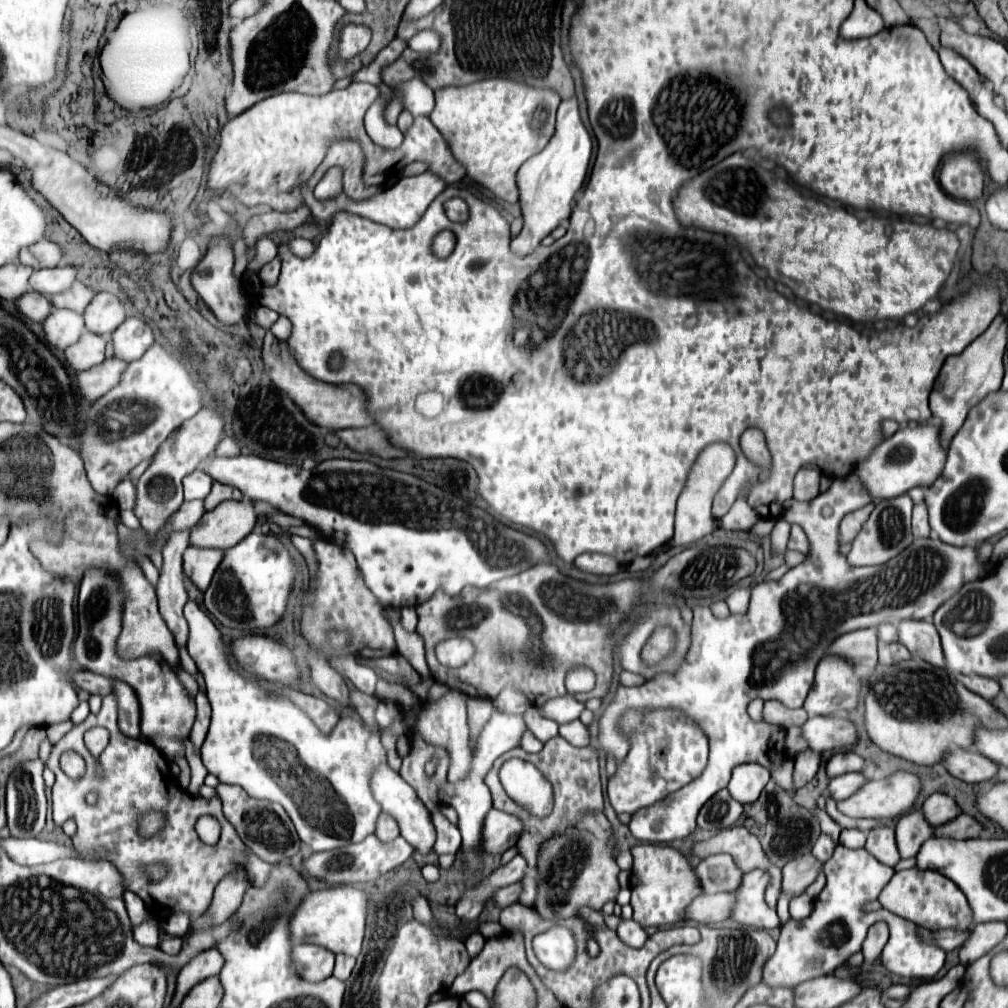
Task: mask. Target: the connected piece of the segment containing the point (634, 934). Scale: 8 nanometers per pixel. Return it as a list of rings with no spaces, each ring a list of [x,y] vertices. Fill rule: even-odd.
[[[621,920],[617,926],[617,934],[627,946],[633,946],[633,948],[643,946],[647,940],[647,932],[635,920]]]

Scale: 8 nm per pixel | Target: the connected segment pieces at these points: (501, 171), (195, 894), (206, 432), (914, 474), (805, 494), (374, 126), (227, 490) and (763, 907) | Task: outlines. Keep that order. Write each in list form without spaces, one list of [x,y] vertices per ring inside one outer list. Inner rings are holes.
[[[487,78],[467,86],[439,88],[435,90],[435,98],[437,104],[429,118],[451,144],[453,156],[467,168],[467,176],[489,188],[497,198],[505,202],[517,202],[517,170],[527,158],[541,152],[551,140],[555,132],[555,112],[561,102],[559,94],[553,88],[535,88],[509,78]]]
[[[115,694],[103,696],[101,710],[97,714],[89,714],[85,722],[73,726],[73,730],[51,748],[47,768],[55,772],[55,784],[51,788],[55,824],[63,826],[69,818],[75,820],[77,834],[73,836],[73,846],[83,848],[83,852],[87,852],[87,848],[111,850],[111,862],[123,874],[125,888],[135,892],[147,904],[149,914],[157,916],[159,920],[165,920],[177,910],[189,912],[191,920],[199,918],[209,908],[217,882],[225,874],[233,874],[243,868],[245,846],[235,828],[225,820],[221,812],[221,800],[203,798],[203,802],[195,802],[185,790],[181,790],[177,778],[169,772],[169,762],[151,742],[123,736],[117,726]],[[93,726],[103,726],[111,734],[107,748],[97,758],[83,744],[85,730]],[[63,750],[75,750],[85,758],[87,772],[83,778],[71,780],[61,772],[59,756]],[[97,764],[103,768],[103,776],[95,774]],[[89,790],[99,790],[99,802],[95,806],[85,804],[85,794]],[[145,810],[163,810],[167,814],[167,826],[149,840],[143,840],[137,834],[137,818]],[[205,814],[211,814],[221,824],[221,840],[215,846],[205,844],[195,832],[197,818]],[[151,862],[165,862],[169,866],[167,878],[159,882],[147,880],[139,868]]]
[[[203,408],[191,420],[183,422],[181,428],[175,430],[163,446],[159,446],[159,452],[155,454],[151,466],[137,482],[135,516],[139,518],[141,526],[147,530],[149,536],[157,536],[169,524],[171,516],[179,510],[179,506],[183,504],[181,480],[195,470],[195,464],[201,464],[203,456],[215,452],[217,444],[223,438],[223,430],[225,430],[223,416],[213,408]]]
[[[917,424],[915,428],[899,428],[891,438],[873,448],[871,456],[855,466],[863,488],[873,500],[887,500],[909,492],[915,486],[933,484],[945,464],[945,450],[939,444],[939,426]]]
[[[801,468],[795,476],[795,500],[813,500],[817,494],[817,470],[815,468]]]
[[[379,96],[365,114],[365,128],[375,144],[383,148],[397,148],[403,142],[403,134],[395,124],[389,124],[385,120],[385,108],[387,98]]]
[[[213,482],[211,494],[205,498],[205,510],[213,510],[219,502],[231,500],[233,492],[235,492],[233,486],[227,486],[227,484],[221,484],[221,482]]]
[[[751,870],[743,876],[743,884],[739,886],[737,894],[739,894],[739,902],[735,904],[735,912],[733,912],[733,920],[741,922],[741,924],[747,924],[747,926],[755,926],[755,928],[781,928],[781,920],[777,916],[777,912],[773,908],[769,908],[765,902],[763,902],[763,892],[769,884],[769,874],[763,872],[763,870]]]

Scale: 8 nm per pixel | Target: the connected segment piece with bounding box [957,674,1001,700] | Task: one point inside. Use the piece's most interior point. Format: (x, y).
(987, 687)

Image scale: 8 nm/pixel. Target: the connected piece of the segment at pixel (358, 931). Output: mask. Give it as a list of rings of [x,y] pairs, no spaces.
[[[349,884],[311,892],[311,896],[303,900],[303,908],[295,912],[295,920],[291,920],[293,944],[309,942],[309,944],[323,946],[335,954],[347,952],[349,956],[359,956],[363,938],[365,938],[367,908],[369,908],[369,894]]]

